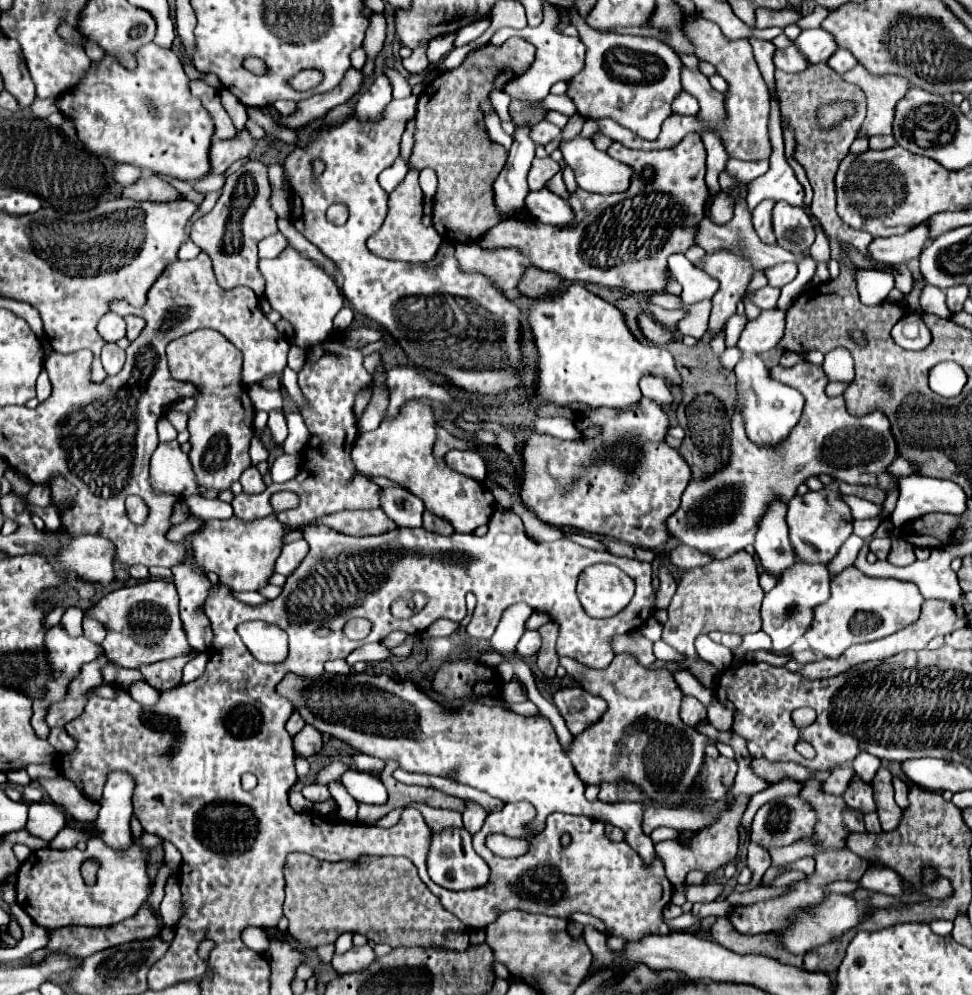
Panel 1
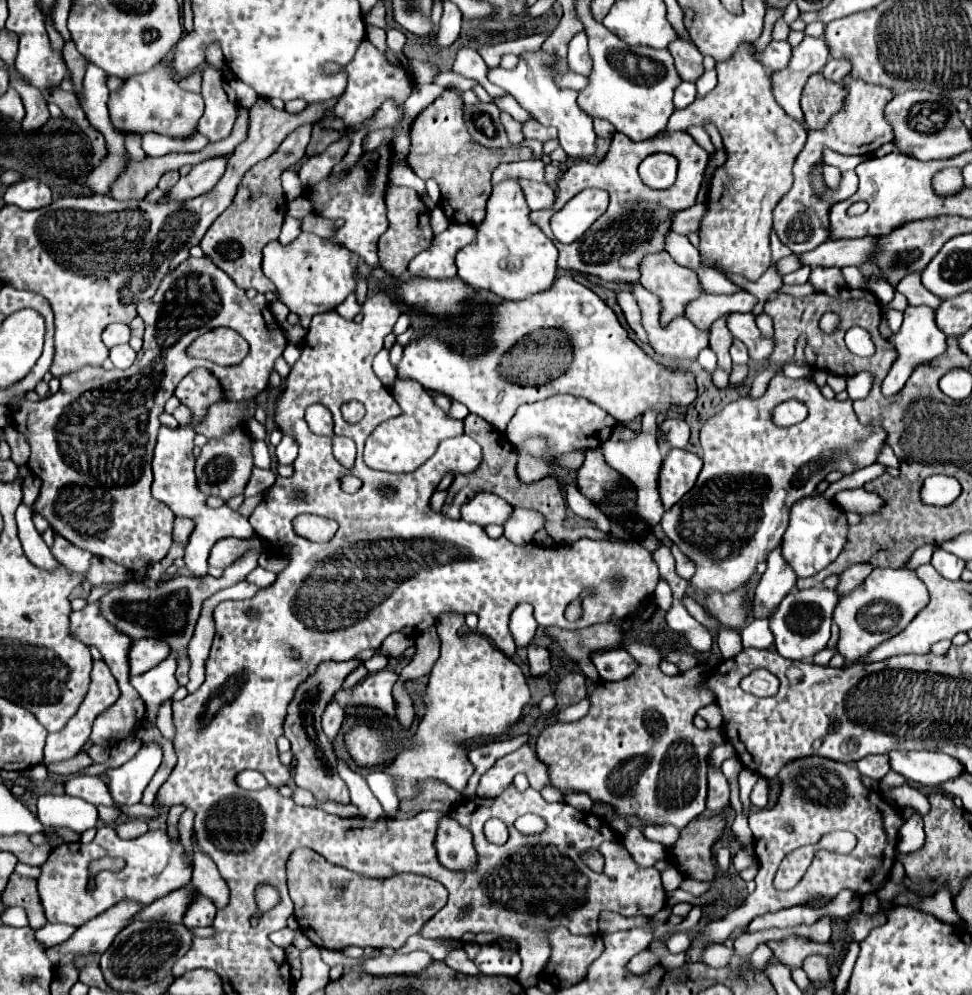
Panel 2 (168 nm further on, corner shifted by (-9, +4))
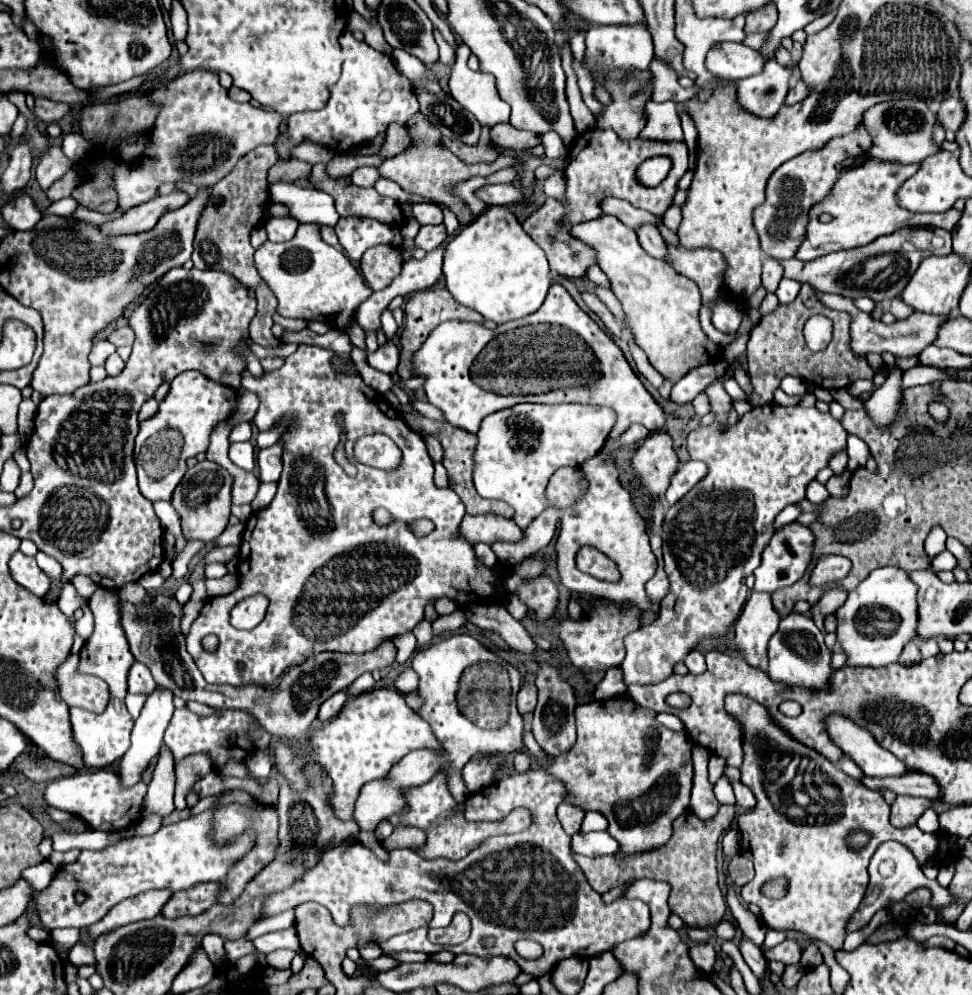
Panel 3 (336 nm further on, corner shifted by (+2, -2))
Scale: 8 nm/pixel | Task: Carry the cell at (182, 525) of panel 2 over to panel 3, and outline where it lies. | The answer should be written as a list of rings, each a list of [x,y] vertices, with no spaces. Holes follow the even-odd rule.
[[[207,459],[187,469],[185,479],[181,479],[171,499],[171,505],[181,515],[185,541],[195,541],[195,539],[209,541],[223,533],[231,515],[231,485],[233,485],[233,477],[227,475],[227,471],[221,465],[215,465]]]

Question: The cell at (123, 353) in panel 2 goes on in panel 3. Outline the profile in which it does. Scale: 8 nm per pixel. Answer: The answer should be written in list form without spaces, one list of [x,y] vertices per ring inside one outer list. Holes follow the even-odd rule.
[[[113,353],[107,361],[105,361],[105,369],[107,369],[107,375],[119,375],[121,371],[123,371],[123,367],[125,367],[125,361],[117,355],[117,353]]]

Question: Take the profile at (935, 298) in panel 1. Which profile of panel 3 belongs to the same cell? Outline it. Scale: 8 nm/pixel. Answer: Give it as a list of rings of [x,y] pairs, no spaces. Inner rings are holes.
[[[895,297],[893,301],[891,301],[891,307],[889,307],[889,311],[897,317],[897,319],[907,319],[911,313],[913,313],[913,309],[911,309],[911,305],[907,305],[901,297]]]

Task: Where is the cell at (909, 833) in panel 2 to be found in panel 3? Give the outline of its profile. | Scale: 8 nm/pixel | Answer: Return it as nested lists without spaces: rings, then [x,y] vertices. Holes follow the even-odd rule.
[[[889,841],[889,843],[883,843],[879,845],[879,849],[875,851],[873,859],[871,859],[871,865],[869,865],[869,875],[871,875],[871,883],[869,883],[869,889],[867,889],[867,895],[865,899],[861,901],[859,909],[853,913],[851,921],[869,921],[879,909],[885,909],[889,905],[889,901],[903,901],[905,895],[917,887],[927,887],[932,893],[932,899],[936,902],[931,902],[931,907],[939,907],[943,905],[949,905],[953,902],[953,897],[949,893],[947,888],[941,887],[936,880],[930,880],[925,877],[919,861],[915,861],[913,853],[901,845],[901,843],[895,843],[895,841]]]

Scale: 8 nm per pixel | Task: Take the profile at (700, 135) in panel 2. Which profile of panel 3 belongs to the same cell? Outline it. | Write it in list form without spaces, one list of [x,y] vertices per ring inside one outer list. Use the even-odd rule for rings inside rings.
[[[649,101],[645,111],[647,111],[647,125],[639,137],[659,139],[659,141],[683,141],[683,129],[677,105],[673,105],[671,101],[667,103]]]

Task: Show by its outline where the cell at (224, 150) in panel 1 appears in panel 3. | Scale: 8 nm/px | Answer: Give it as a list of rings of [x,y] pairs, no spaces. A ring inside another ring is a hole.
[[[173,191],[169,195],[163,195],[163,197],[153,197],[151,201],[143,203],[143,205],[137,205],[135,209],[129,209],[123,217],[111,221],[111,223],[105,223],[101,225],[101,229],[105,233],[139,233],[139,231],[147,231],[151,229],[157,219],[171,211],[171,209],[179,209],[183,203],[189,201],[189,195],[185,191]]]

